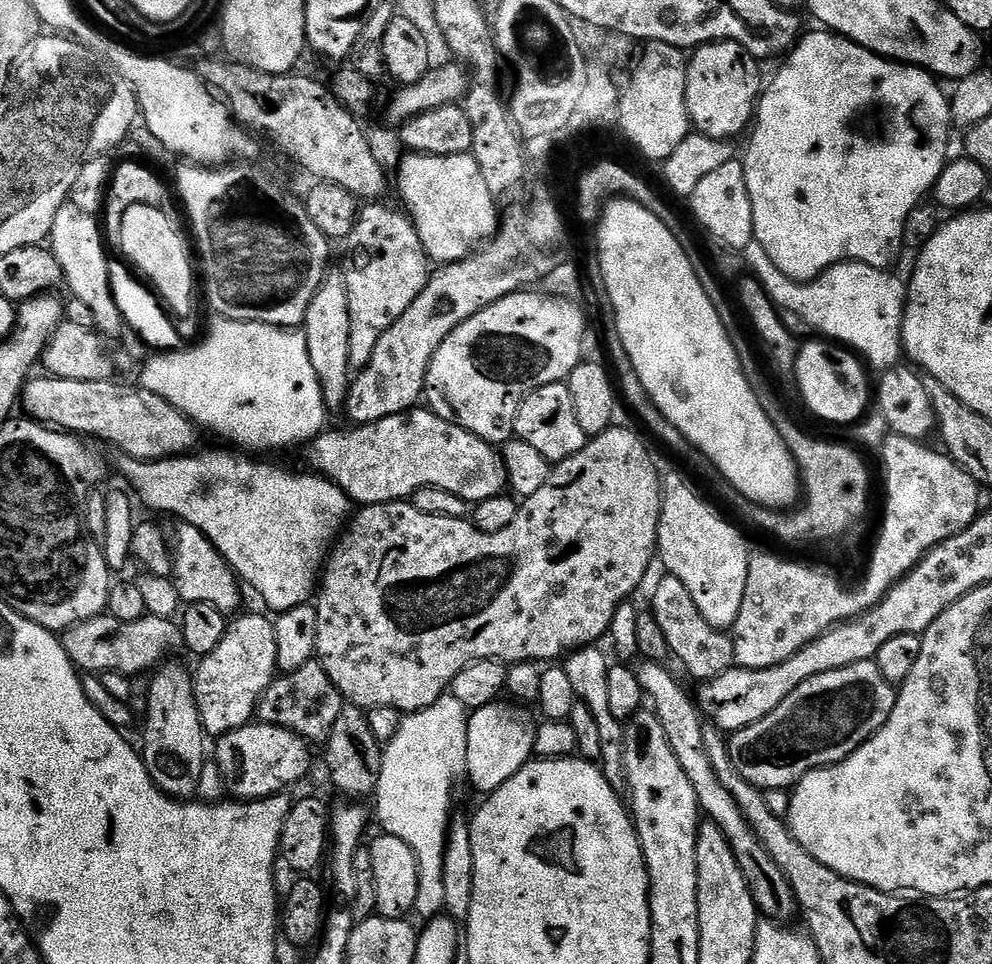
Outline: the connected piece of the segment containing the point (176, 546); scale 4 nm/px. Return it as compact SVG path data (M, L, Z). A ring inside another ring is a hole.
M176 522L173 525L172 532L170 528L172 545L172 575L170 578L178 590L181 601L185 605L206 602L226 617L239 613L242 581L236 575L236 571L228 565L226 558L222 558L222 554L212 545L210 538L206 538L206 534L198 530L198 526L190 526L183 522Z

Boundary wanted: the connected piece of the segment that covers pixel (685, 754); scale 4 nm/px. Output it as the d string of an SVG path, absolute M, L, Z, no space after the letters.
M641 659L635 665L634 671L638 682L642 686L645 697L650 701L651 711L656 713L658 722L662 722L662 730L666 730L666 738L670 741L670 750L678 757L678 763L686 774L686 779L694 785L694 794L698 794L700 811L711 823L726 834L726 842L730 842L730 850L734 850L734 858L738 858L738 866L742 866L742 874L748 883L750 894L754 898L757 909L769 921L792 922L788 920L797 919L798 905L796 895L778 862L770 858L766 846L754 834L750 822L746 822L746 814L734 802L734 794L722 786L722 778L714 770L710 762L710 754L706 754L706 738L704 729L706 727L705 717L702 715L699 703L676 681L674 673L668 669L667 663L658 660Z

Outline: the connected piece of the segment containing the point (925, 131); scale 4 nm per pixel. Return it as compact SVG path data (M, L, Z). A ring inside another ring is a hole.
M816 30L801 35L798 43L787 53L780 73L772 80L772 85L763 89L754 113L754 127L751 129L752 141L748 144L748 153L743 153L742 163L745 172L745 184L748 187L750 202L753 204L753 230L755 243L764 247L766 254L791 280L813 280L824 273L825 268L833 264L843 264L845 260L860 260L875 268L885 270L893 267L904 248L904 227L910 210L925 199L924 196L936 187L936 179L942 174L949 159L948 128L953 127L952 105L946 92L939 88L937 77L925 72L919 66L889 60L855 44L843 36L837 36L827 30Z

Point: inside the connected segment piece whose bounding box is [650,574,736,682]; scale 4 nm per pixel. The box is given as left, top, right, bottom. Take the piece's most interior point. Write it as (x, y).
(704, 651)

